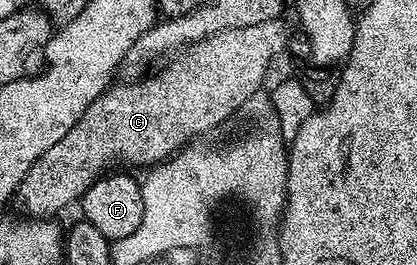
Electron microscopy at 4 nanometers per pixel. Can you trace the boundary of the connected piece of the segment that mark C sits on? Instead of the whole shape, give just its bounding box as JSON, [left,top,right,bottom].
[16,18,288,219]

